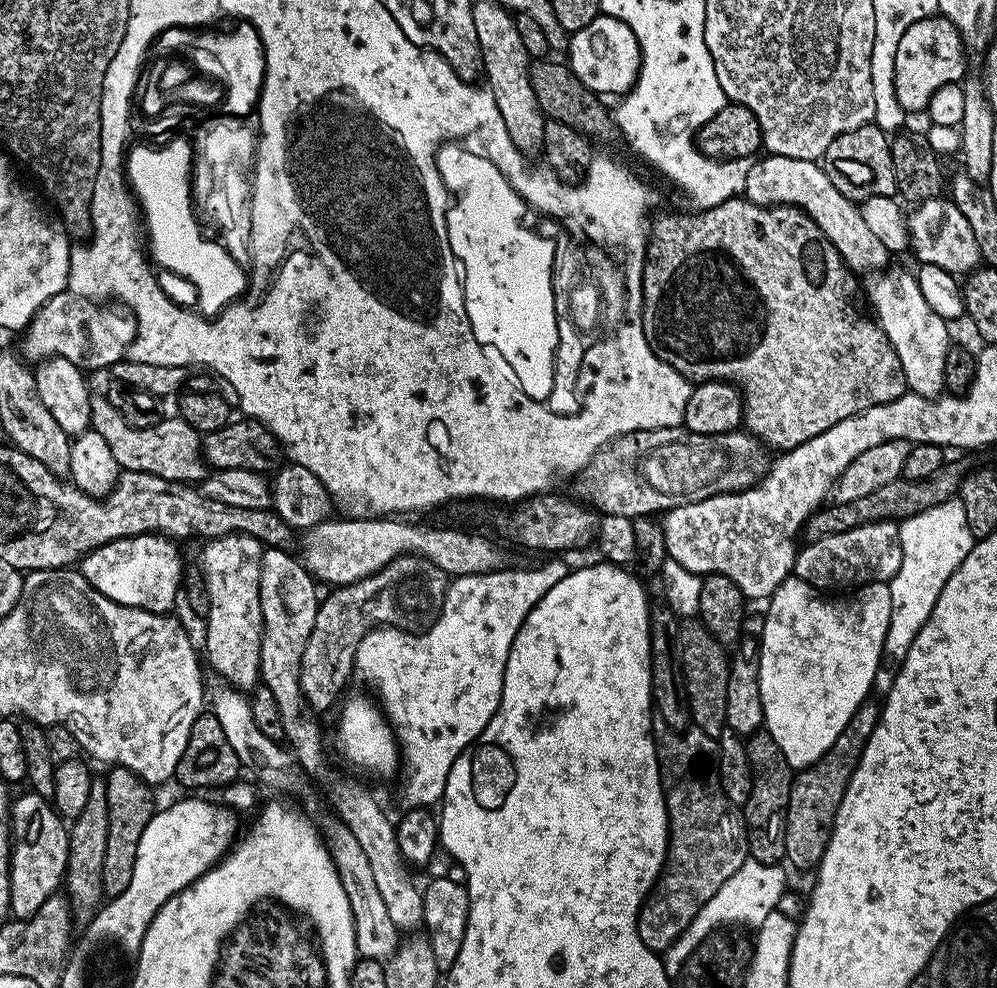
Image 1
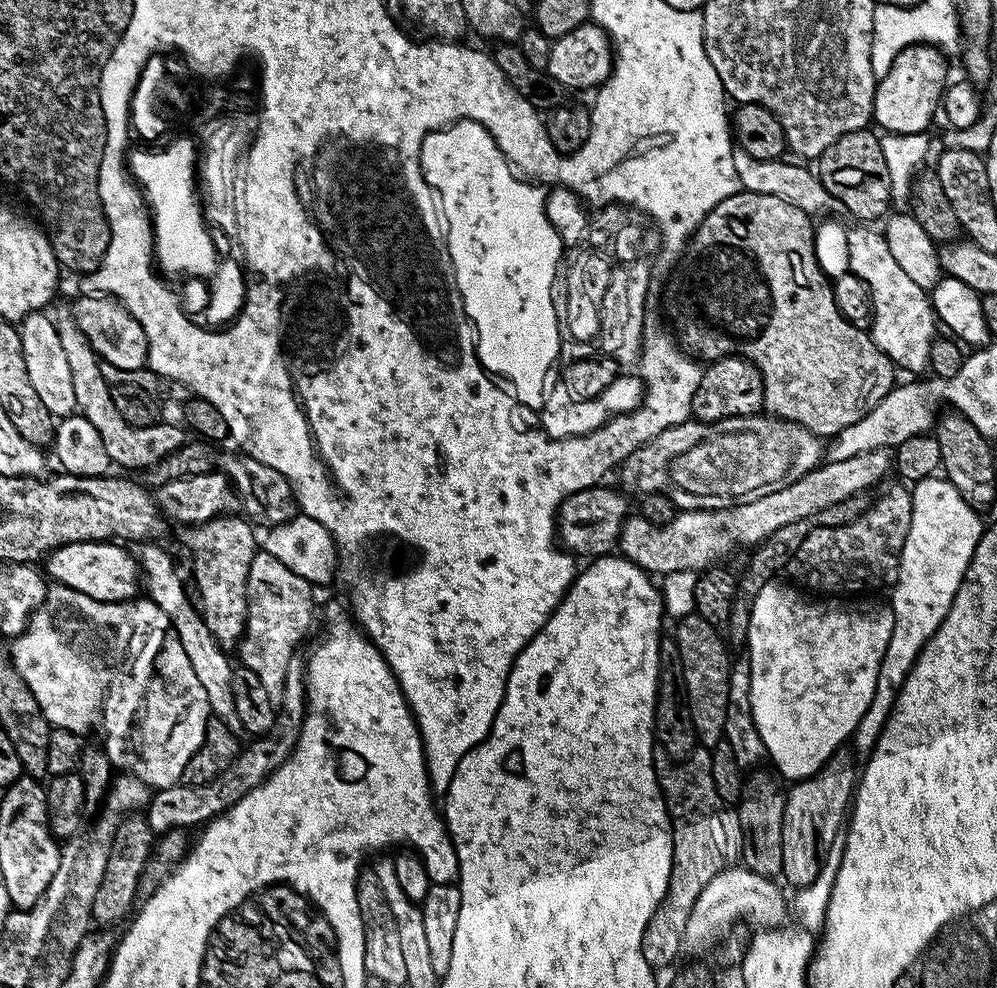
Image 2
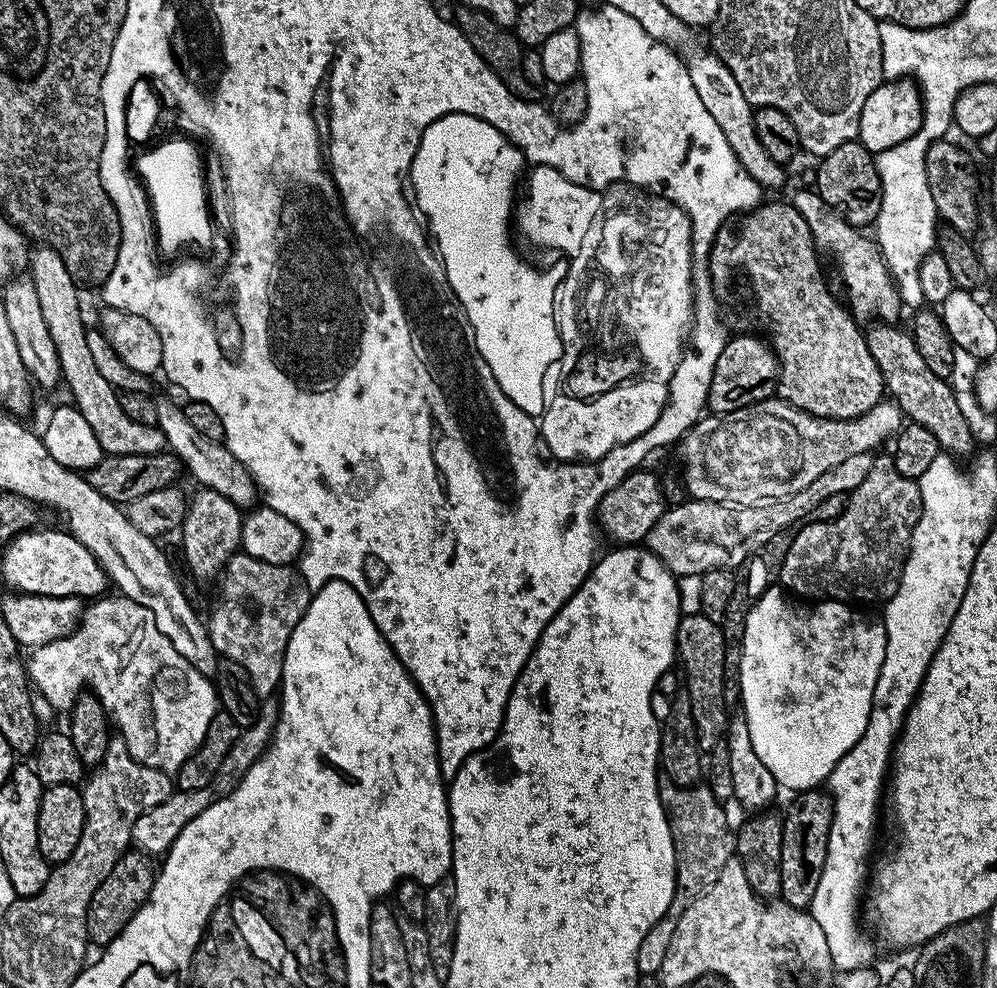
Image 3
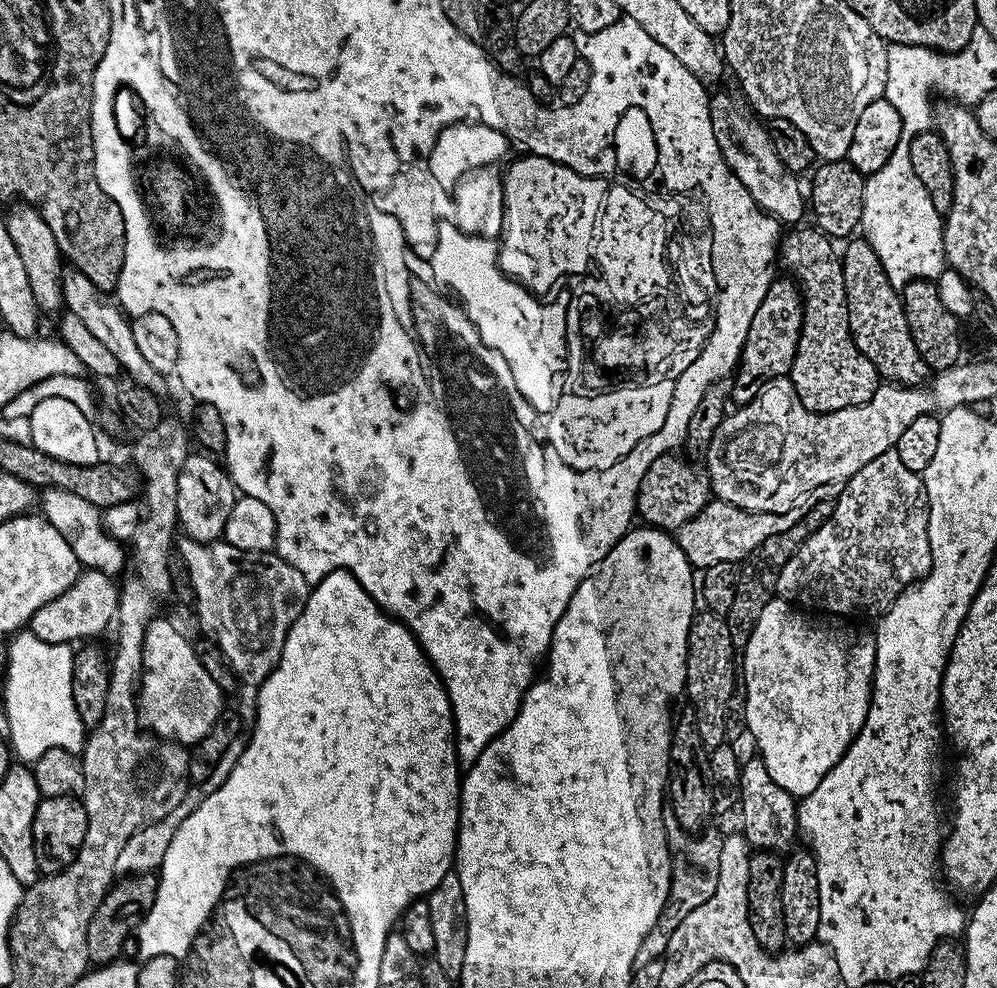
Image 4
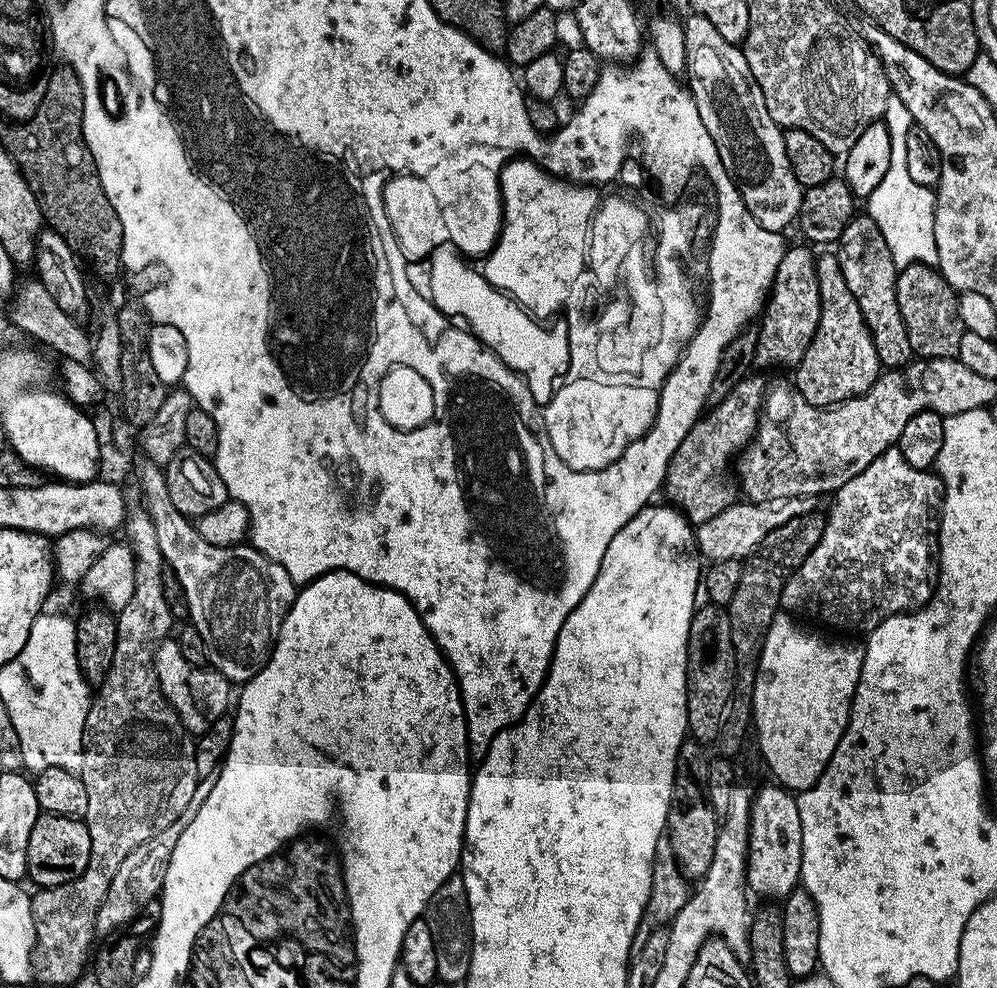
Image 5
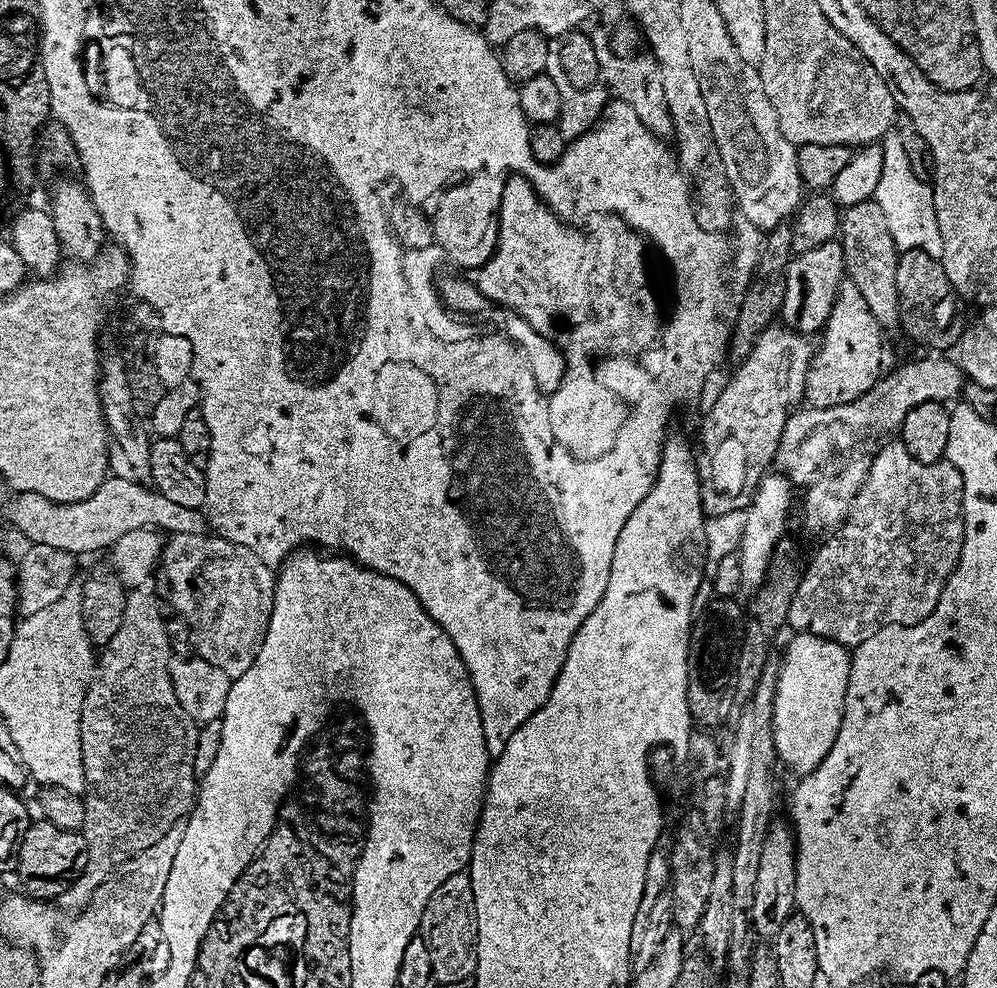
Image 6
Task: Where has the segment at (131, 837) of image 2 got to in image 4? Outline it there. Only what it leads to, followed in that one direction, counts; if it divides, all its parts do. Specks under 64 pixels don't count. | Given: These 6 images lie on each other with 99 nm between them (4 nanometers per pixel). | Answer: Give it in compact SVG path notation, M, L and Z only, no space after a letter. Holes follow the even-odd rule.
M137 874L119 879L108 889L102 902L94 910L94 918L90 918L90 926L86 930L86 950L88 959L93 965L114 964L121 959L124 943L128 935L139 929L144 916L154 906L154 898L158 898L159 875Z

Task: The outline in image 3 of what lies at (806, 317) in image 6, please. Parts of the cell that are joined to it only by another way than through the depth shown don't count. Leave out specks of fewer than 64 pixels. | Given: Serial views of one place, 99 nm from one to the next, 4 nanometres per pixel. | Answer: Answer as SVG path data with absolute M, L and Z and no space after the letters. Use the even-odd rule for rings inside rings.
M736 336L725 339L722 354L718 354L718 362L714 366L714 374L710 378L710 390L708 391L708 408L713 413L733 412L742 410L751 404L757 404L763 400L773 399L780 379L780 362L772 350L772 345L767 339L759 340L756 336Z

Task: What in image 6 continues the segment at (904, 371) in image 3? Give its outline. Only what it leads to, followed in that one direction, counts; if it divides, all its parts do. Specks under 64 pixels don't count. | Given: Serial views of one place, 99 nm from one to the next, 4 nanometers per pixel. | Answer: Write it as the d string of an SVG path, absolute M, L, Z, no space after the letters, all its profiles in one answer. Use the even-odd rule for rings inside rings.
M872 198L847 205L840 218L838 236L844 251L844 270L847 279L852 280L854 286L858 286L862 298L866 298L866 306L870 306L870 314L874 314L874 318L881 326L899 325L900 311L896 281L898 249L886 224L882 207Z

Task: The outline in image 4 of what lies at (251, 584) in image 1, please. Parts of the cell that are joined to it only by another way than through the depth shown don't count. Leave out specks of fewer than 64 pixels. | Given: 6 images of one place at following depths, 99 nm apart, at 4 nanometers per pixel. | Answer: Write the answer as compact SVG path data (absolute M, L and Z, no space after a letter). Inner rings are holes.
M190 454L186 462L182 462L182 470L178 474L178 498L176 499L176 518L178 528L187 539L201 542L216 542L226 530L226 518L230 518L230 510L234 510L238 489L223 467L215 464L208 454Z

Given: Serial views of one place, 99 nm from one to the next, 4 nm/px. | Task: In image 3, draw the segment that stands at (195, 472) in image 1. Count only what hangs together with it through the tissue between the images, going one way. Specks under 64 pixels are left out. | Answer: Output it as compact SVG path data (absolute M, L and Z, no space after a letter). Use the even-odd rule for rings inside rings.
M36 246L33 252L31 249L30 260L31 256L30 275L38 290L38 302L42 305L42 315L46 317L50 338L54 338L54 346L58 350L63 385L72 391L71 403L80 411L82 418L90 422L90 430L94 430L94 438L98 438L102 450L110 456L165 451L166 443L160 429L156 426L147 428L142 426L142 422L134 422L134 418L129 418L126 410L122 410L117 389L98 374L97 365L86 344L87 329L84 312L80 309L82 292L70 278L66 262L62 262L59 254L47 246Z

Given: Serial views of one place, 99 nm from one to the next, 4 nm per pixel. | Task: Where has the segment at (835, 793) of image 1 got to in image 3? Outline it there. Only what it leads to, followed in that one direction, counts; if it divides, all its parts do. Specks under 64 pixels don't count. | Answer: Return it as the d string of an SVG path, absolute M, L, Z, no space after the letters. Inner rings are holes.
M809 790L795 797L788 816L783 817L782 834L782 886L779 899L795 908L811 909L814 890L822 878L822 866L826 866L826 850L830 842L832 825L832 797L824 790Z

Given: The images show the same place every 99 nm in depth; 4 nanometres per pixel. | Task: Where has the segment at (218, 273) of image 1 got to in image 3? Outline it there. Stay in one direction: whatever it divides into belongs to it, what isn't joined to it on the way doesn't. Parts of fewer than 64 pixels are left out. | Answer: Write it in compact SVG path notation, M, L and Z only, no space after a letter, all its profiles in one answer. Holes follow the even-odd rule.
M181 143L158 146L136 160L136 172L149 195L156 242L165 255L170 256L179 244L208 240L203 207L204 188L192 146Z

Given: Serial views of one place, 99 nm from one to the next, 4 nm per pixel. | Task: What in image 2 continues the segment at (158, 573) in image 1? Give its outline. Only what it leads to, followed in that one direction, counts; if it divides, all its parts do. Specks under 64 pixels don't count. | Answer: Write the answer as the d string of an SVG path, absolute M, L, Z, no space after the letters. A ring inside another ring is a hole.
M87 540L86 542L78 542L77 544L67 544L61 548L56 548L53 552L49 552L46 557L46 565L48 564L47 575L51 577L55 583L64 584L70 590L78 590L82 594L90 594L90 598L98 598L102 602L118 602L119 600L132 600L137 595L136 591L141 591L142 580L141 570L137 557L132 556L126 549L122 548L116 542L101 542L99 540Z

